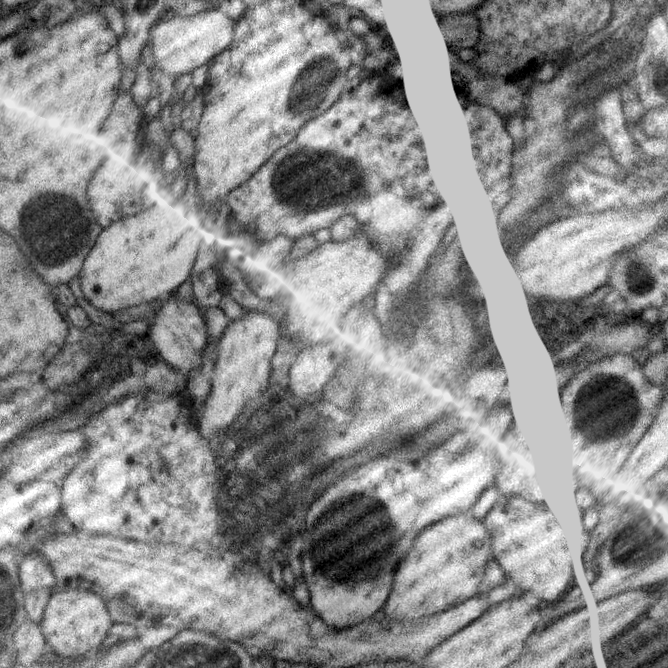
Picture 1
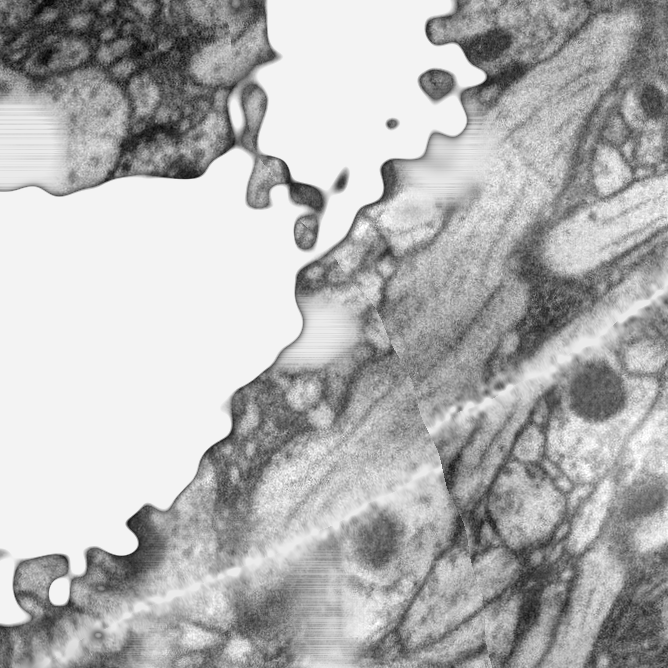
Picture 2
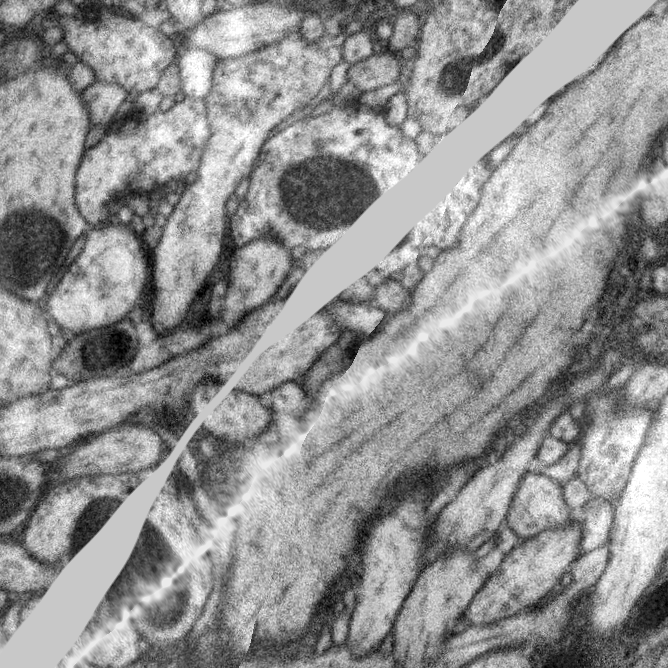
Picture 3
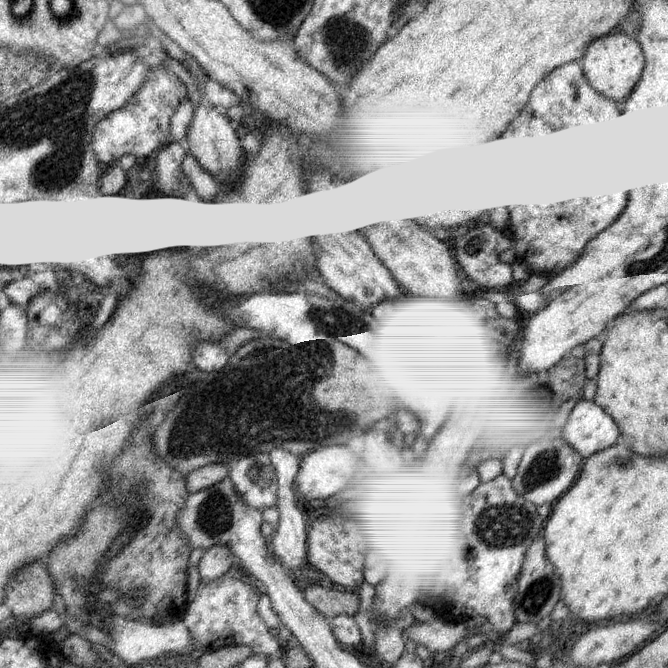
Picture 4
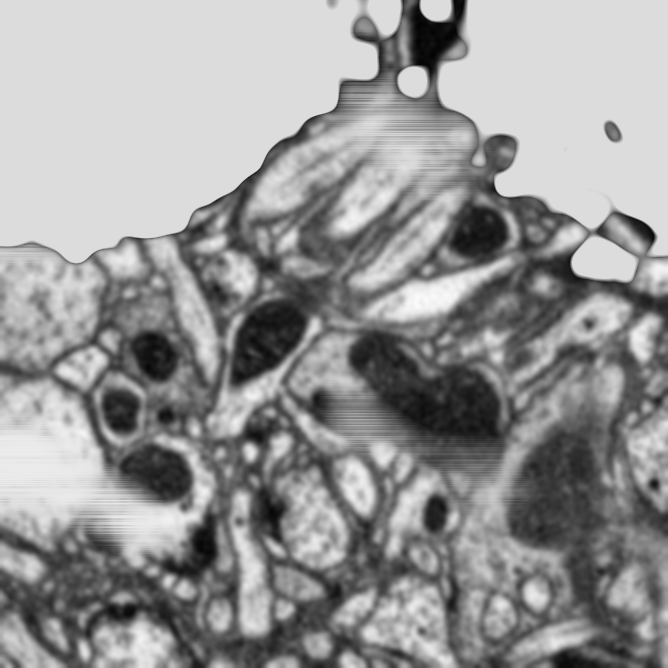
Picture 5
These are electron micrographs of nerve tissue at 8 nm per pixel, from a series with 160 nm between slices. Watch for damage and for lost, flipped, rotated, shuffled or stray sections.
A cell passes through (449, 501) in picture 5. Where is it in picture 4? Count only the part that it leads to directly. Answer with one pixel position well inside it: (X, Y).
(214, 515)

